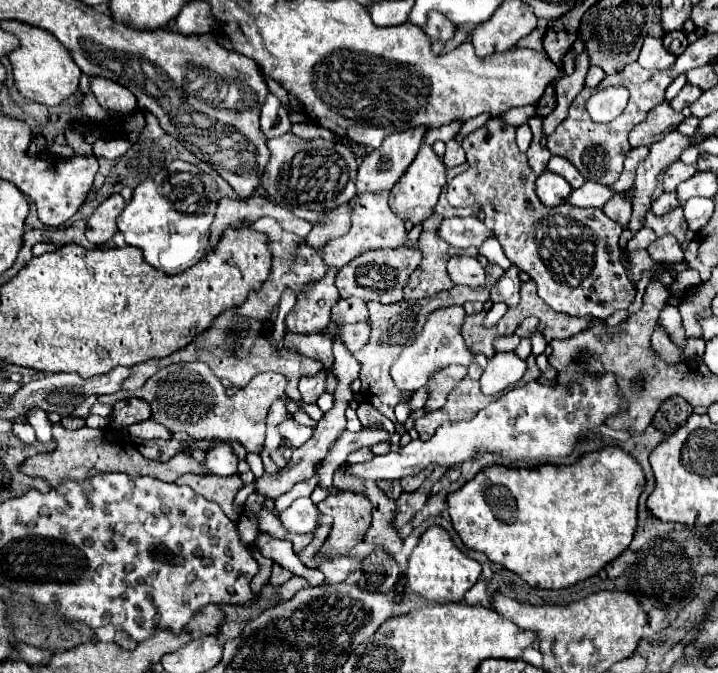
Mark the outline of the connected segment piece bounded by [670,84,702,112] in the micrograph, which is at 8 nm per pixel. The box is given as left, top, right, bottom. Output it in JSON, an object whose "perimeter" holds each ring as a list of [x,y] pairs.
{"perimeter":[[[686,84],[686,86],[680,90],[680,94],[670,102],[670,106],[672,106],[676,112],[682,112],[682,108],[684,108],[684,106],[690,106],[694,100],[698,100],[700,94],[702,94],[700,88],[696,88],[696,86],[692,86],[692,84]]]}

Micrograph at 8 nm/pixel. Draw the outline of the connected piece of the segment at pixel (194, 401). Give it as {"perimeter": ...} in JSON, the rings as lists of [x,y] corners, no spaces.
{"perimeter":[[[204,362],[170,364],[156,372],[146,384],[136,392],[120,390],[110,396],[98,396],[102,404],[114,404],[124,398],[142,398],[150,404],[150,420],[166,426],[170,432],[184,432],[192,438],[222,438],[240,440],[248,452],[260,452],[264,440],[264,418],[274,400],[284,396],[286,378],[276,372],[266,372],[256,376],[246,388],[238,390],[234,396],[226,394],[216,374]]]}

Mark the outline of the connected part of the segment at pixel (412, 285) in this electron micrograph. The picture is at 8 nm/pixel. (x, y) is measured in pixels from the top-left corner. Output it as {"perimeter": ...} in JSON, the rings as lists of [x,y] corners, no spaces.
{"perimeter":[[[434,213],[423,222],[418,248],[422,250],[424,258],[420,266],[412,272],[410,282],[404,288],[404,298],[408,300],[420,300],[426,296],[434,296],[436,292],[450,290],[454,286],[446,270],[446,264],[454,254],[460,254],[462,250],[454,250],[436,234],[442,219],[442,216]]]}

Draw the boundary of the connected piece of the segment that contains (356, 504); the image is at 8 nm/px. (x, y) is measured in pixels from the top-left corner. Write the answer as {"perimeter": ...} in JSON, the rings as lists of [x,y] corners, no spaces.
{"perimeter":[[[330,494],[318,504],[318,510],[334,520],[329,536],[318,552],[322,558],[346,556],[358,542],[364,540],[366,530],[370,528],[372,504],[362,494]]]}

